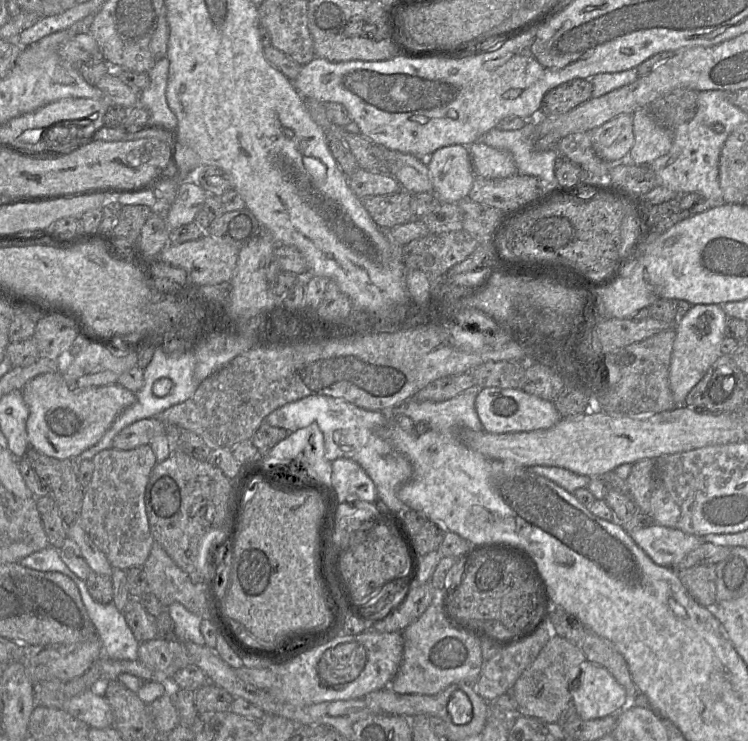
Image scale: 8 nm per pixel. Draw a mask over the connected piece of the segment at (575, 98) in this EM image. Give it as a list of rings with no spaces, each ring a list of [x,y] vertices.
[[[576,78],[551,90],[543,97],[539,116],[565,114],[591,98],[593,85],[587,79]]]

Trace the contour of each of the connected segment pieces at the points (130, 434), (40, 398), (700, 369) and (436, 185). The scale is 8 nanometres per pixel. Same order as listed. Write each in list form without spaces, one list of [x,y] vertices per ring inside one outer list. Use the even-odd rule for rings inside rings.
[[[156,418],[142,419],[123,428],[113,439],[112,448],[132,450],[142,445],[149,445],[158,435],[167,433],[167,425]]]
[[[61,371],[35,377],[21,391],[29,408],[26,431],[30,448],[59,460],[76,459],[99,442],[118,416],[136,401],[136,394],[118,383],[71,390]]]
[[[693,305],[673,324],[676,337],[669,367],[669,384],[677,405],[683,405],[688,393],[703,378],[711,365],[723,355],[720,344],[725,337],[728,317],[721,305]]]
[[[450,145],[432,153],[427,159],[433,192],[442,203],[459,203],[467,198],[475,174],[469,148]]]

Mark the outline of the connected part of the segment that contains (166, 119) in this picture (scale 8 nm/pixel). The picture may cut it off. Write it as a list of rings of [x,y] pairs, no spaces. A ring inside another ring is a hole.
[[[166,57],[156,61],[154,67],[148,72],[149,86],[139,93],[139,104],[150,113],[150,122],[146,127],[166,131],[170,139],[176,144],[174,132],[178,121],[168,106],[166,87],[169,72],[169,60]]]

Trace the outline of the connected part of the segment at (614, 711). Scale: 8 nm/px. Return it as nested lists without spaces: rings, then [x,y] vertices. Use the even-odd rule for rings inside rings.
[[[586,661],[575,678],[574,691],[571,690],[571,702],[579,718],[592,720],[617,715],[629,704],[629,696],[604,667]]]

